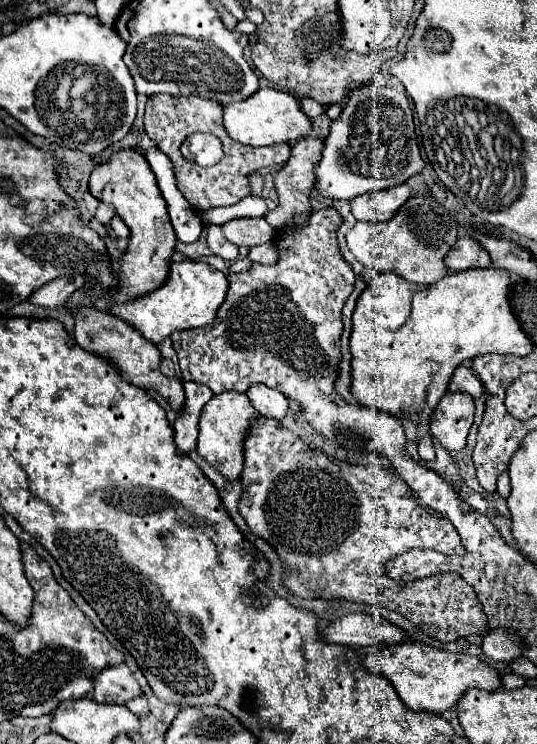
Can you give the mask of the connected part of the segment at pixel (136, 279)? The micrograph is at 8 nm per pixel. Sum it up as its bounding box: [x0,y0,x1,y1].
[89,149,177,297]

